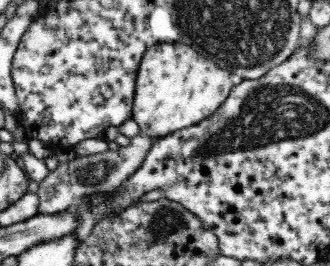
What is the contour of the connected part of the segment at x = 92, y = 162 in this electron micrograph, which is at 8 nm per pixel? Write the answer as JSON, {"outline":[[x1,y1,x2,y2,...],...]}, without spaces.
{"outline":[[140,133,130,137,130,143,126,147,112,145,104,153,76,155,68,163,59,163,56,169,48,171,48,175,38,183,39,214,62,213,70,210,84,195,98,196,100,193,110,193,115,190,140,169,155,141,156,139]]}

